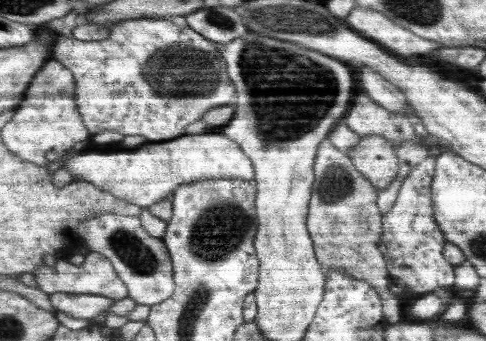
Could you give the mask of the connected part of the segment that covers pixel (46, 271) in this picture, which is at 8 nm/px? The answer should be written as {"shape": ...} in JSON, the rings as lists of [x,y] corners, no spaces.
{"shape":[[[90,251],[81,265],[72,264],[68,259],[56,259],[53,267],[41,263],[35,271],[35,282],[39,290],[45,294],[64,292],[69,294],[96,294],[107,296],[107,298],[122,299],[128,296],[128,290],[123,281],[117,276],[111,262],[102,254]]]}

